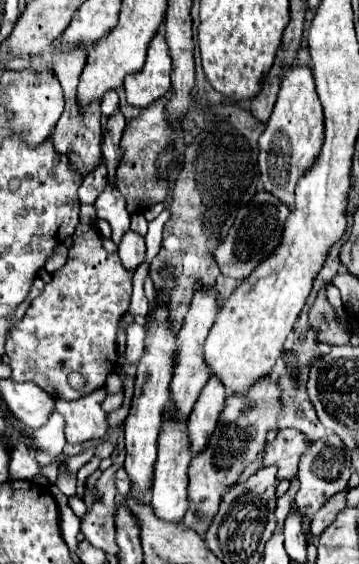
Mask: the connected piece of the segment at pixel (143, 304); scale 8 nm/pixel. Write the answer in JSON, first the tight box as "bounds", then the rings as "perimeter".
{"bounds":[128,263,150,317],"perimeter":[[[142,263],[136,273],[134,273],[134,293],[132,293],[132,301],[128,311],[134,313],[136,317],[146,317],[150,307],[148,307],[148,299],[144,295],[144,279],[148,275],[148,263]]]}

